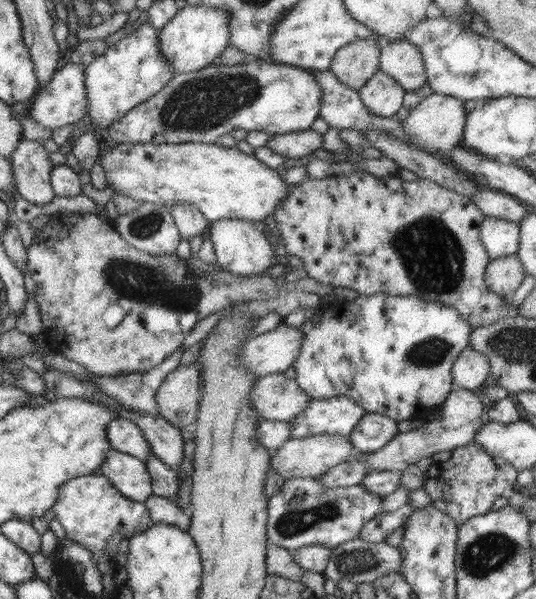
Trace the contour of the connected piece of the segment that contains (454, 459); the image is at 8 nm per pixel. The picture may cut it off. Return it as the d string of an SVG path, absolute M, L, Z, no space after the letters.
M468 443L455 447L451 452L450 459L441 463L434 462L421 476L432 504L435 508L447 512L457 522L457 526L467 518L489 512L498 497L511 487L517 487L518 471L503 457L489 454L481 444Z

